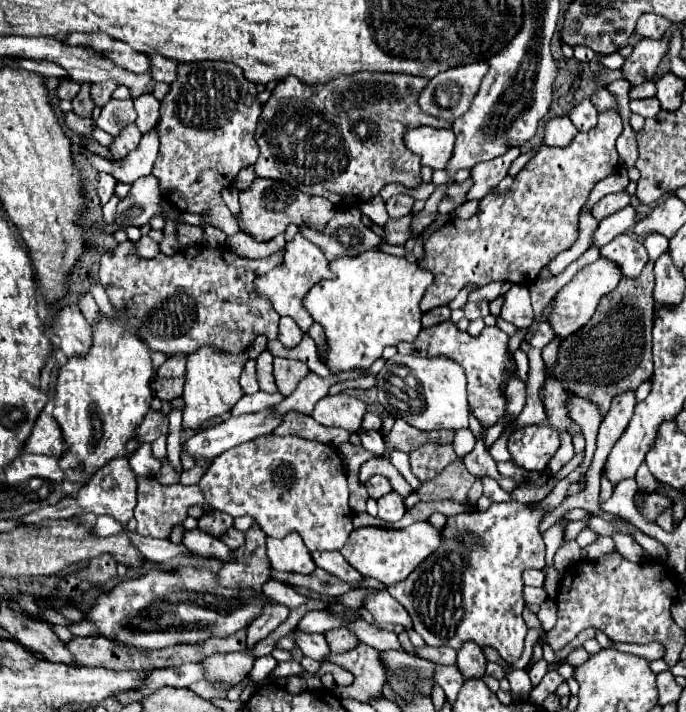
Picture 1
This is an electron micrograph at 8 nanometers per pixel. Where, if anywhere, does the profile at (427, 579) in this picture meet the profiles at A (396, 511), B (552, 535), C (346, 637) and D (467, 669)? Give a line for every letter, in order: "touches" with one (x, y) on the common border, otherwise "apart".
A: apart
B: touches (544, 550)
C: apart
D: touches (473, 642)

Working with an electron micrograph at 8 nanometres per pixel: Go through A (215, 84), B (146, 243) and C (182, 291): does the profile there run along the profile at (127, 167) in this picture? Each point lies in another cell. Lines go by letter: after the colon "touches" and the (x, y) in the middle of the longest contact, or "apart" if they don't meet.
A: touches (158, 150)
B: apart
C: apart

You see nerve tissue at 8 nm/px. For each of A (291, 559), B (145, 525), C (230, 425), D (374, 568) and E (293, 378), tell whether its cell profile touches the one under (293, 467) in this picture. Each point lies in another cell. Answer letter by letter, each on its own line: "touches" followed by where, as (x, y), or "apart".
A: touches (297, 534)
B: touches (204, 498)
C: touches (241, 443)
D: touches (346, 540)
E: apart

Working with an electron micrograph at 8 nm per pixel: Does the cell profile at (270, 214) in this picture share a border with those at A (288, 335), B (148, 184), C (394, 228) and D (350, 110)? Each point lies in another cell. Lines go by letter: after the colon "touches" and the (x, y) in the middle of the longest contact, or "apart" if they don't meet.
A: apart
B: apart
C: apart
D: touches (299, 189)

